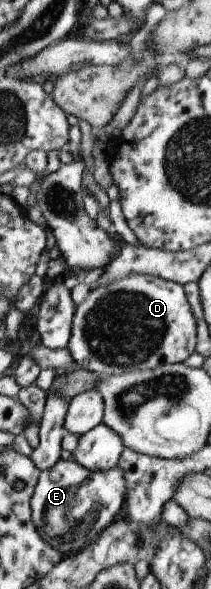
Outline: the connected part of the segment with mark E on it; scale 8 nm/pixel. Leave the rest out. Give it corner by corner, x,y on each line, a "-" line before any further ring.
73,458
60,459
40,473
30,501
32,522
46,544
65,556
73,555
94,542
116,520
125,498
126,478
119,466
92,472

